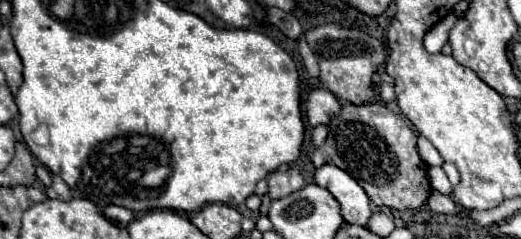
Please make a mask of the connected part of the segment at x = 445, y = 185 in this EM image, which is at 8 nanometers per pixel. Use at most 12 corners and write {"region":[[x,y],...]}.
{"region":[[429,167],[431,189],[451,195],[453,187],[441,167]]}

